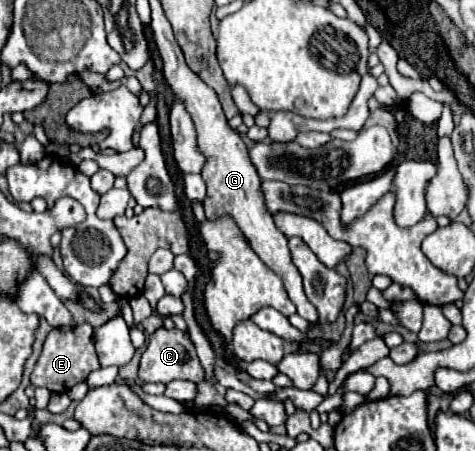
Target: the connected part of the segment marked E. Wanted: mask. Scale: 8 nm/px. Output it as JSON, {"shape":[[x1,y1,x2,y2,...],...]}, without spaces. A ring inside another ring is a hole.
{"shape":[[84,322,84,324,76,324,72,328,72,334,64,334,64,332,66,332,64,328,52,328,52,332,46,336,42,344,42,352,30,374,34,386,48,388,50,392,68,392,74,384,84,382,90,372,100,368,100,360,92,344,92,326]]}

